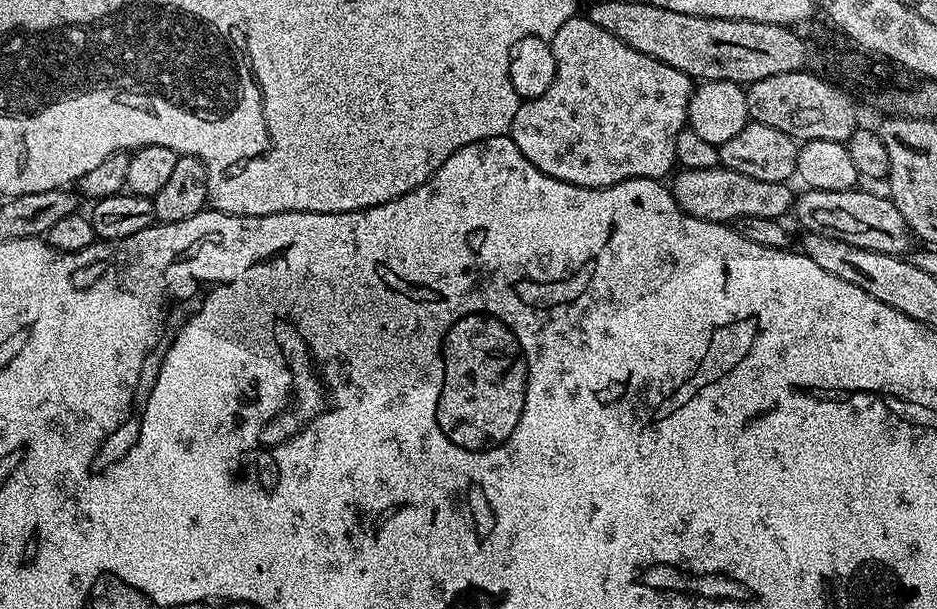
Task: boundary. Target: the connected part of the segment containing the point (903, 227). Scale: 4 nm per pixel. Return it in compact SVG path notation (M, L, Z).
M813 188L801 191L801 196L799 193L794 200L794 217L804 232L842 238L842 242L850 242L850 246L862 246L862 250L874 250L891 256L907 253L910 233L902 214L898 214L898 206L894 206L887 195L860 191L839 192Z

